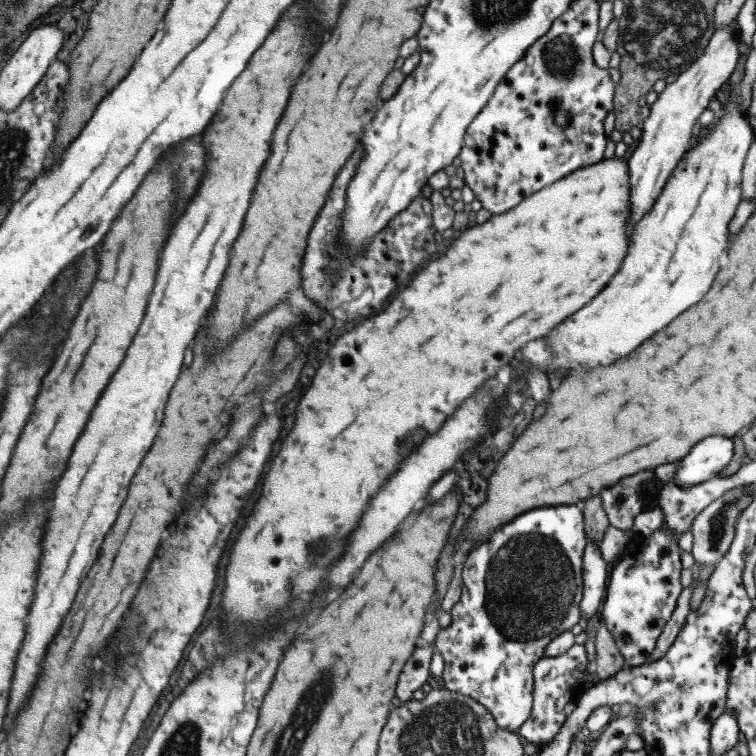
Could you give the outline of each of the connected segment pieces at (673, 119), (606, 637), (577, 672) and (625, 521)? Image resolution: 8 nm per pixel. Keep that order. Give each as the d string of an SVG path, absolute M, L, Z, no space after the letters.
M733 22L731 26L724 26L719 30L714 30L707 45L703 50L703 54L693 61L687 70L680 72L678 77L669 84L663 87L663 90L656 96L654 103L650 106L649 115L646 119L639 123L640 132L643 136L638 139L638 145L634 148L626 162L628 166L628 181L629 181L629 204L630 215L625 223L626 238L628 240L630 232L634 228L634 224L651 208L653 201L657 198L659 192L662 191L665 181L671 176L672 170L681 160L682 154L690 146L693 141L697 126L697 117L705 108L709 101L712 100L715 91L723 84L731 72L737 66L739 60L739 31L737 31L737 24Z
M602 622L596 625L594 638L596 658L593 664L595 662L596 664L592 670L597 675L598 680L605 680L625 666L624 658L619 654L613 639L611 639L611 634Z
M573 644L567 651L559 656L541 657L532 666L532 707L530 715L515 731L527 743L536 746L548 743L557 734L565 719L575 708L579 697L591 684L589 662L585 659L583 645Z
M639 471L600 490L598 497L609 525L619 530L630 530L633 517L642 507L640 485L649 480L649 476L650 473Z

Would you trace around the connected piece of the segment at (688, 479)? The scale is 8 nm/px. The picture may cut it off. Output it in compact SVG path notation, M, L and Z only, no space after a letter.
M709 436L697 442L692 449L679 460L679 469L673 483L699 484L716 477L733 456L732 440L723 436Z

